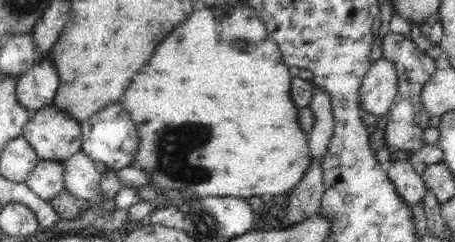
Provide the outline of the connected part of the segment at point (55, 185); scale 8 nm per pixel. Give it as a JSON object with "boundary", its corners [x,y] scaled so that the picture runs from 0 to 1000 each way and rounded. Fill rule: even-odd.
{"boundary":[[[88,661],[53,752],[81,810],[112,831],[141,777],[141,674]]]}

